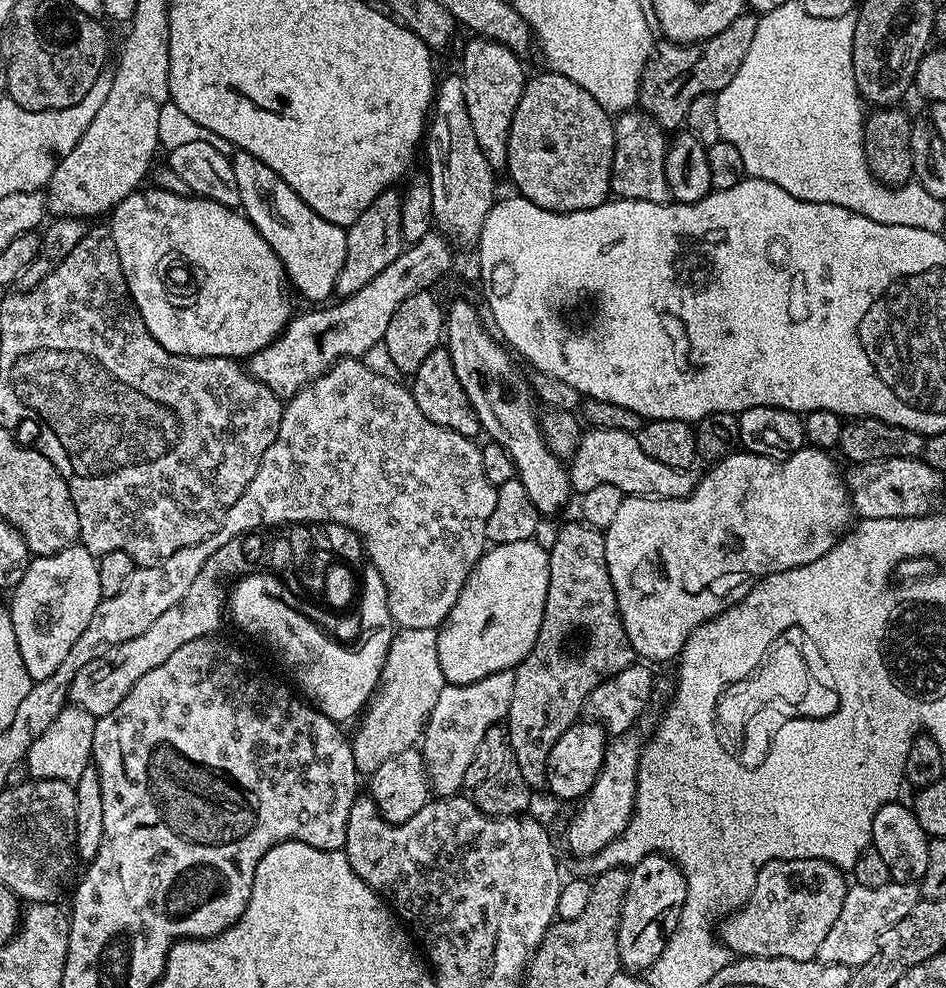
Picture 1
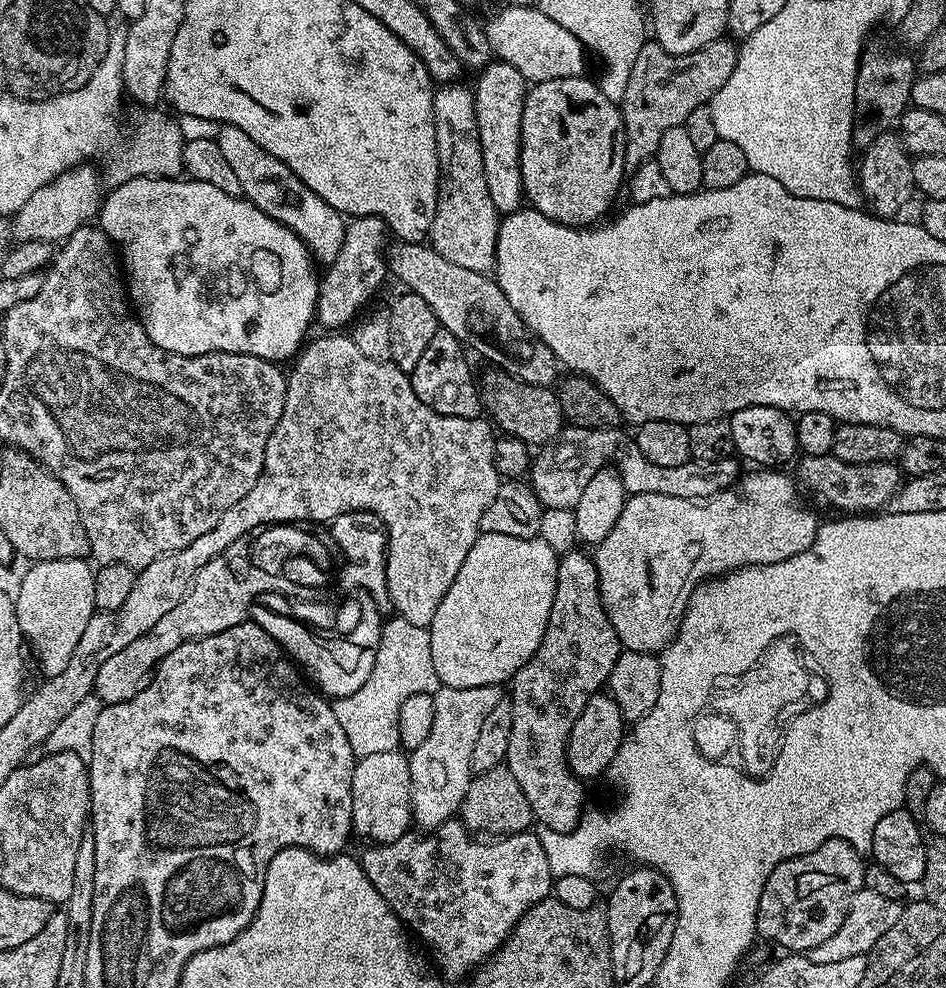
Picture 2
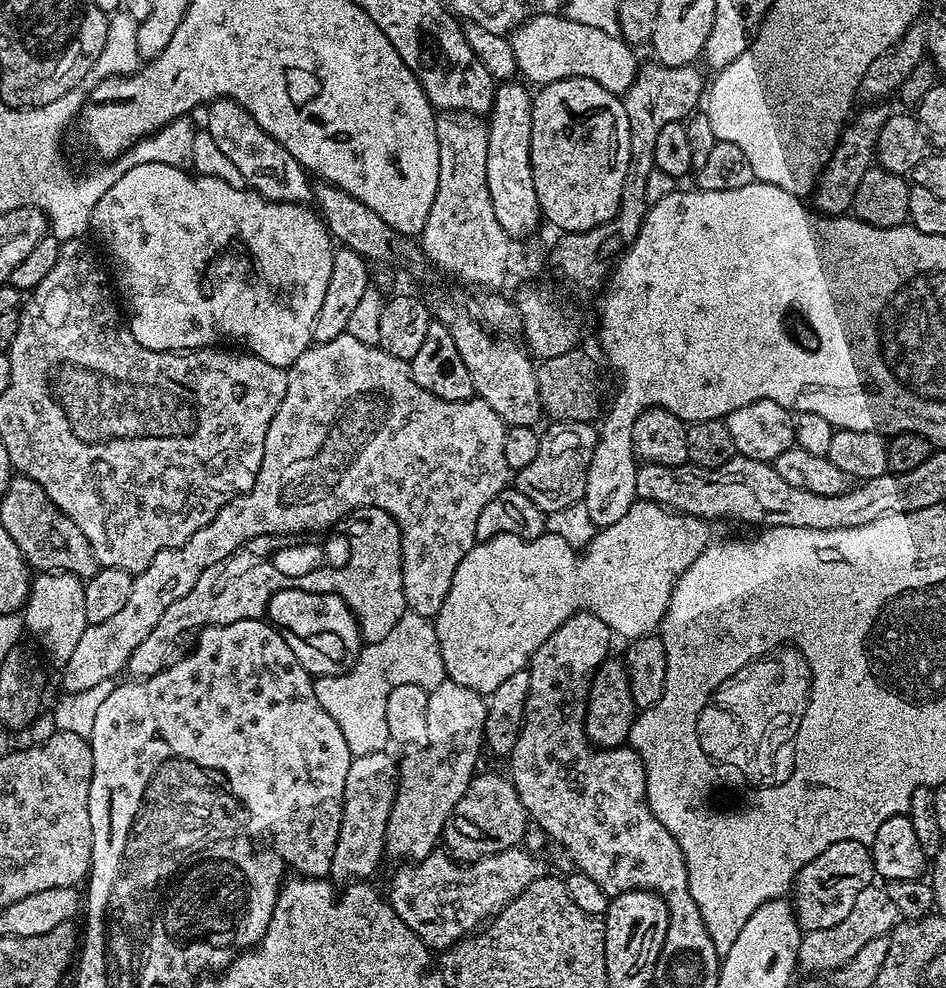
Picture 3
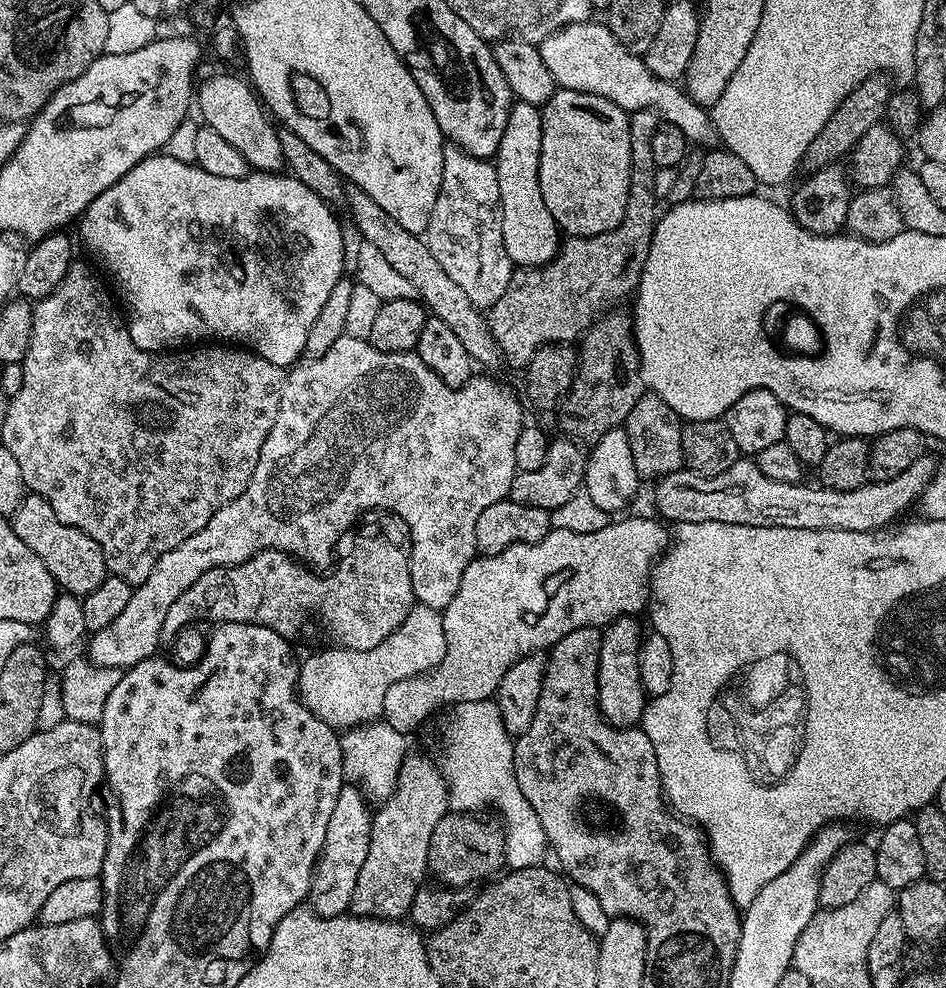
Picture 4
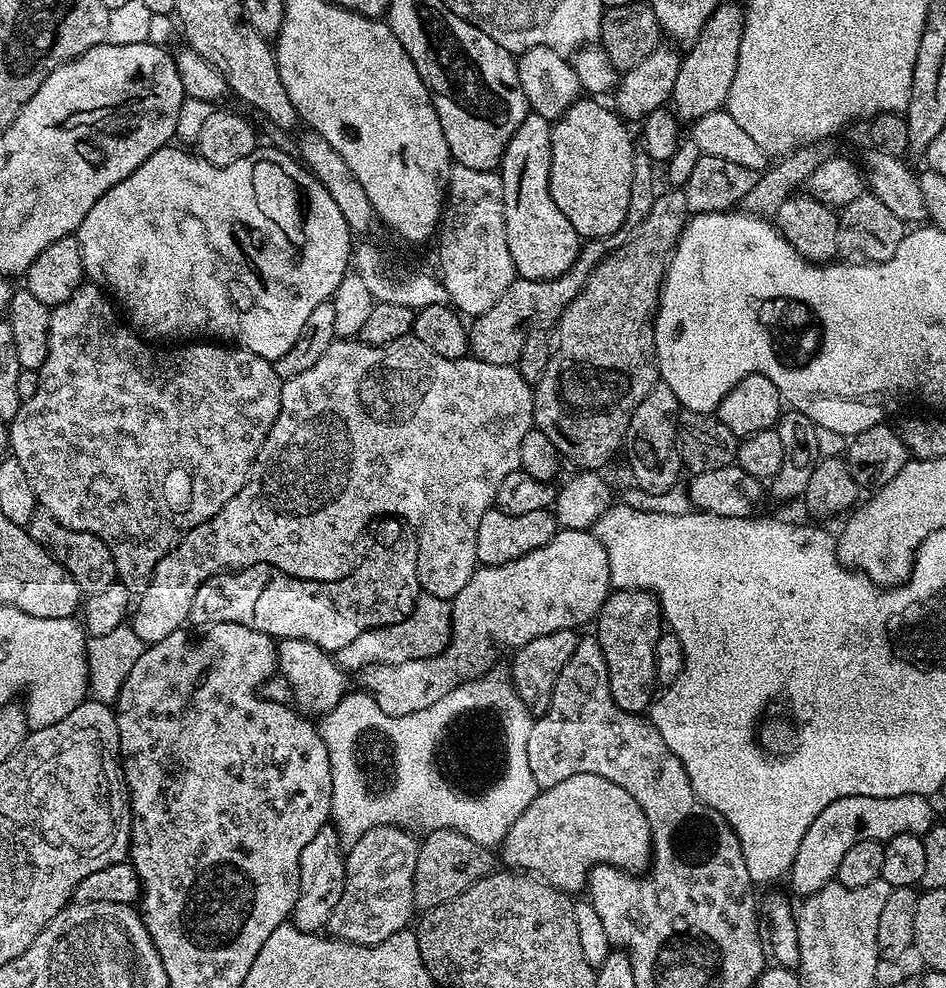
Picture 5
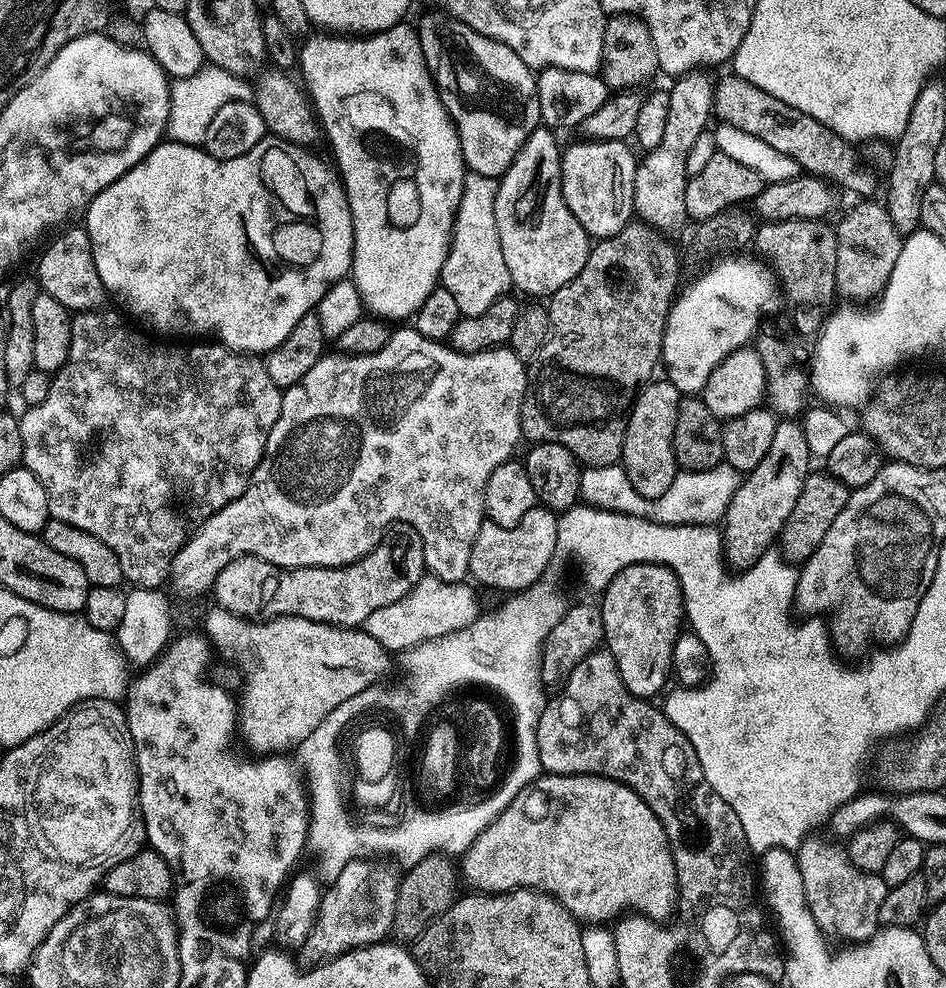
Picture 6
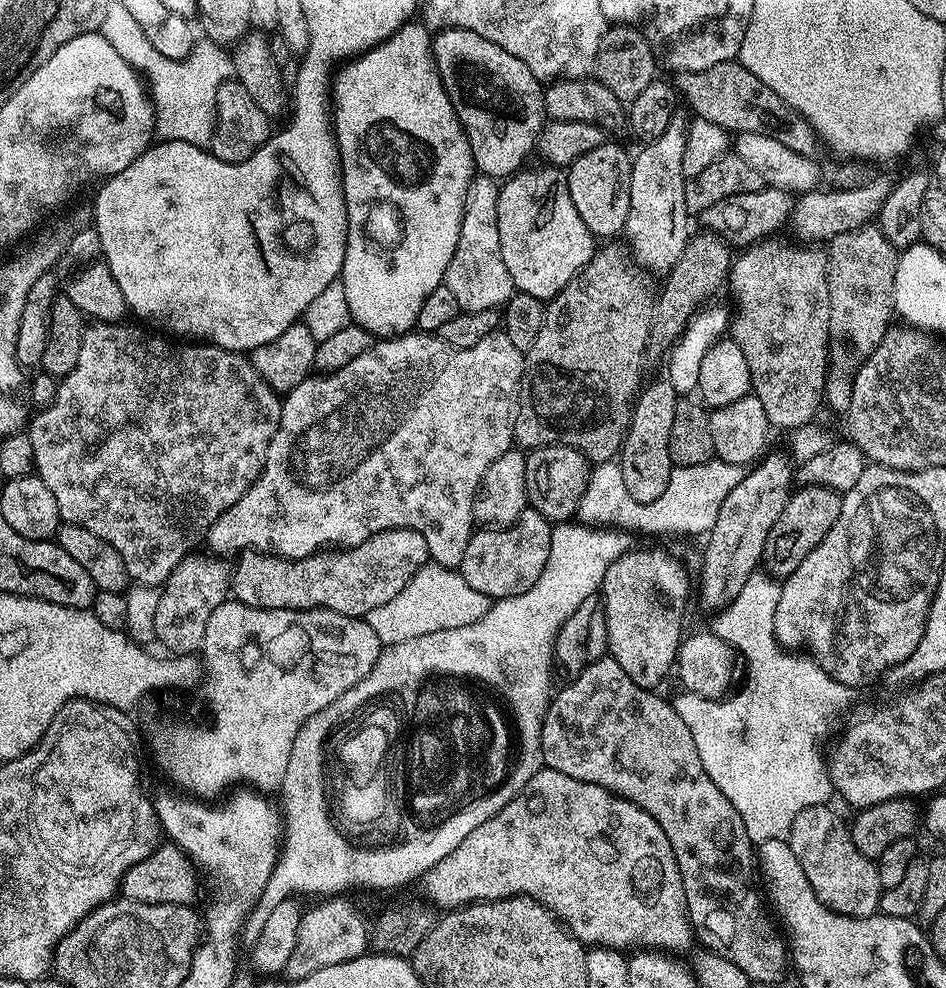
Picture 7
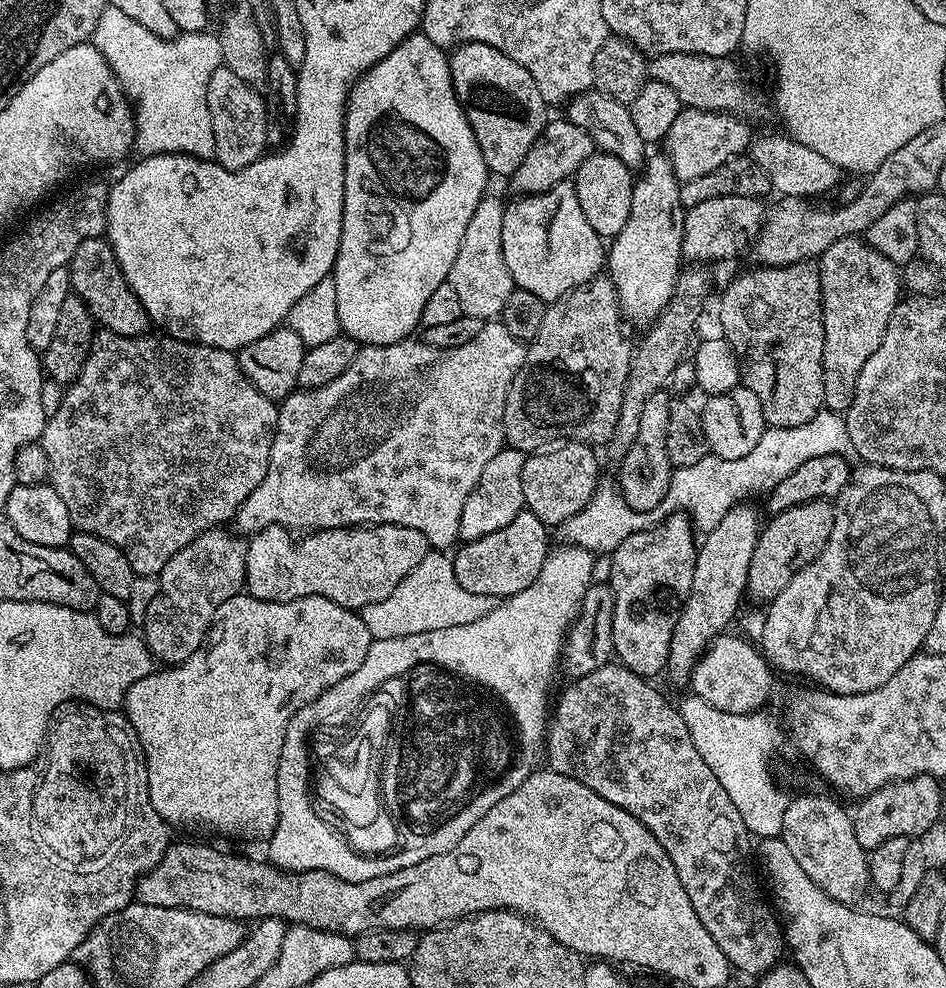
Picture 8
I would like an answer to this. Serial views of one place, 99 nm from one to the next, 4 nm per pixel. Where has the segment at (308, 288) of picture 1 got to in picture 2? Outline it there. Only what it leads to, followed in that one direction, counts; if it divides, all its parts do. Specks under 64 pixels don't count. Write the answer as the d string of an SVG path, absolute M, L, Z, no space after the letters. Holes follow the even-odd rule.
M225 124L219 130L221 132L214 136L216 145L233 168L238 182L242 182L243 199L258 206L258 210L274 218L274 222L282 222L282 226L294 230L294 234L302 238L304 245L321 265L332 264L334 258L338 258L338 250L342 250L346 231L344 213L322 202L322 198L318 198L318 194L314 194L314 190L310 190L310 186L306 186L306 182L302 182L302 178L298 178L298 174L294 174L286 162L274 158L274 154L266 154L266 150L262 150L262 146L258 146L250 134L238 130L238 126Z

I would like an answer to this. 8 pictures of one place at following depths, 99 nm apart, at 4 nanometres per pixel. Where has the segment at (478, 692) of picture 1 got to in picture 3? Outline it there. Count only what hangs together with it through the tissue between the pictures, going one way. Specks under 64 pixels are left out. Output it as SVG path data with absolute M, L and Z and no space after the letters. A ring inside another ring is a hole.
M445 678L437 688L428 692L426 702L426 734L423 743L412 746L398 760L396 797L386 822L384 851L396 862L425 860L437 851L444 827L454 814L454 806L466 794L472 777L477 775L476 763L480 748L485 747L484 727L488 701L481 693Z

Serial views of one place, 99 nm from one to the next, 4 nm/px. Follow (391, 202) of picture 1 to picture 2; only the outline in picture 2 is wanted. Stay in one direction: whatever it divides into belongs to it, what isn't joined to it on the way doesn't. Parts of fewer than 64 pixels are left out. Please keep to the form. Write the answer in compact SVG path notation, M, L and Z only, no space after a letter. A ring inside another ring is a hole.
M357 216L347 221L342 250L338 250L338 258L334 258L334 262L327 265L319 277L320 293L316 299L314 320L324 327L321 329L347 329L344 327L361 315L360 307L383 286L384 276L389 275L386 259L389 244L388 225L380 216Z

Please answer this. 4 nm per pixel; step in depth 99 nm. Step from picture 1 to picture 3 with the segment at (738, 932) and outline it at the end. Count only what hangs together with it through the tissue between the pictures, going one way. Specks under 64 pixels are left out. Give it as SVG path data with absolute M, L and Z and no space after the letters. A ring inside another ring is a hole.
M847 840L834 842L818 854L806 866L802 866L794 881L794 911L796 921L804 932L826 930L830 926L838 926L850 910L854 910L854 902L862 890L873 887L874 869L872 866L871 847L862 842Z

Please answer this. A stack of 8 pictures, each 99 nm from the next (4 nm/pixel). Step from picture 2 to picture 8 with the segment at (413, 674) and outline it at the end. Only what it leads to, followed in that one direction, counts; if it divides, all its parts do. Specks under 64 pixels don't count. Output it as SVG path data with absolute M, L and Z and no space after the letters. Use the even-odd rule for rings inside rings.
M429 550L426 558L394 586L390 598L382 602L370 602L359 609L366 630L370 630L373 640L382 638L402 638L406 634L422 634L422 630L442 630L442 626L466 626L466 622L478 622L498 603L497 597L486 594L470 594L458 582L454 574L452 556L440 550Z

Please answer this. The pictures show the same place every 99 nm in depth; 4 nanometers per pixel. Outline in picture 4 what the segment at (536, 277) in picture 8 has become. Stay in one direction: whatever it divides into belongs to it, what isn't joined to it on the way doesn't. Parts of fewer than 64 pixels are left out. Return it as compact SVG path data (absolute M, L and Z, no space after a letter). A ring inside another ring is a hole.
M523 102L513 103L510 118L506 122L506 134L502 134L502 142L494 157L498 174L498 194L500 195L500 213L502 214L502 242L506 246L506 254L513 265L521 268L540 268L549 264L556 257L556 251L562 243L560 227L554 222L554 214L546 210L546 202L542 202L542 186L538 186L538 162L542 146L541 109L535 104Z

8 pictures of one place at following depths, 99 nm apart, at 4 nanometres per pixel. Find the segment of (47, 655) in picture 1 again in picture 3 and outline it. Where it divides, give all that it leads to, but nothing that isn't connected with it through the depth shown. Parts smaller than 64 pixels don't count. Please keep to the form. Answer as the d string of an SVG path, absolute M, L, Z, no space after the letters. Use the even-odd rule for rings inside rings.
M41 573L32 580L32 588L22 614L24 624L27 631L29 628L42 644L41 649L59 663L63 664L74 654L79 639L89 625L83 607L84 598L84 583L77 576L68 573Z

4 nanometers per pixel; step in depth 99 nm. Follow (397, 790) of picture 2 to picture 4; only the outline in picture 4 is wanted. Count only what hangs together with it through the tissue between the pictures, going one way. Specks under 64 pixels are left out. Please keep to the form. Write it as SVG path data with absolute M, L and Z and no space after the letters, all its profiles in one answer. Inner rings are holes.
M345 786L334 802L330 822L326 826L326 842L316 858L316 868L312 871L312 885L308 900L313 912L318 916L343 916L351 909L354 886L358 882L358 870L366 860L366 850L370 848L373 809L363 792L355 786Z

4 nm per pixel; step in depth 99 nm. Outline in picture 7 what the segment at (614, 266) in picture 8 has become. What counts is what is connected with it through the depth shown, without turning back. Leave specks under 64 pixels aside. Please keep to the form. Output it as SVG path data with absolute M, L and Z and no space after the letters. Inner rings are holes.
M676 111L670 118L670 126L656 140L647 141L640 153L632 156L632 173L630 174L630 210L628 221L624 223L627 243L631 246L641 264L647 269L662 274L672 268L682 252L686 250L690 229L688 220L690 213L686 210L686 190L684 189L685 175L682 170L682 154L686 154L690 120L683 116L683 111Z

